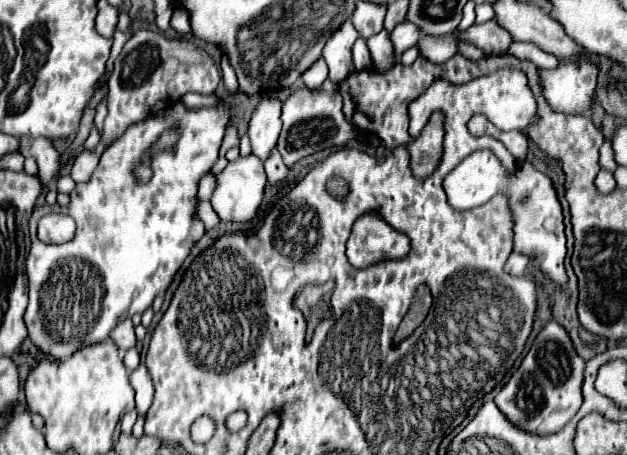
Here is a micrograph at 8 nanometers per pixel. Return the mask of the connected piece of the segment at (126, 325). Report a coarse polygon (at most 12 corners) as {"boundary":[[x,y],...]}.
{"boundary":[[120,320],[110,338],[120,352],[136,344],[132,320]]}

